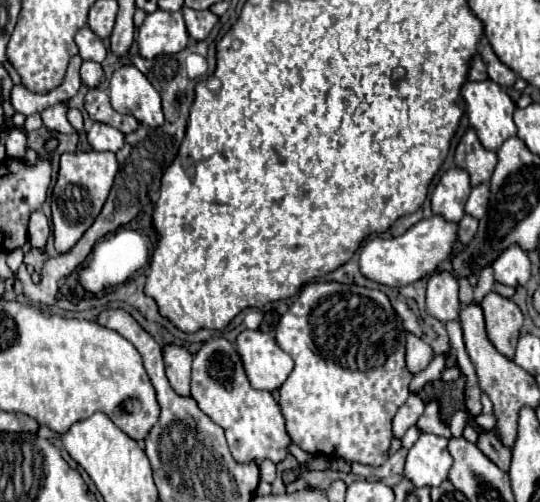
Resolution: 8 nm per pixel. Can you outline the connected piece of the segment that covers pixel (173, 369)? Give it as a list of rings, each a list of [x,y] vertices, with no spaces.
[[[165,347],[163,349],[163,359],[165,359],[165,371],[167,379],[173,387],[173,391],[181,397],[189,397],[189,373],[191,373],[191,353],[185,347]]]

